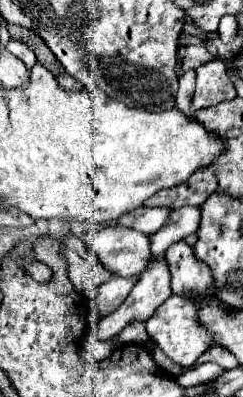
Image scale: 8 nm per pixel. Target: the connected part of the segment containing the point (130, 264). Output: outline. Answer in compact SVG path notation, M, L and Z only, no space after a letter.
M103 227L85 233L85 245L115 275L135 275L147 267L151 249L145 233L125 227Z

